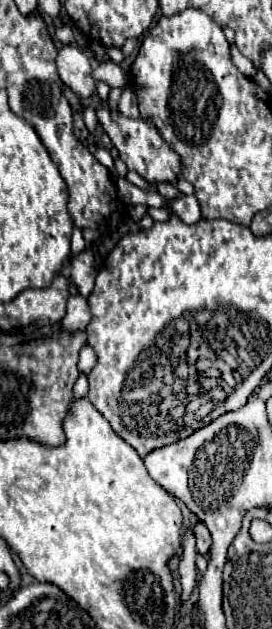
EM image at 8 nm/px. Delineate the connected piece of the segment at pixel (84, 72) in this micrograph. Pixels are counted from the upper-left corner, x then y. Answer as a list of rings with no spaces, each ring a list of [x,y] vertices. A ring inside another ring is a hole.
[[[63,45],[57,53],[57,71],[61,81],[79,97],[87,99],[95,91],[95,81],[91,77],[91,65],[83,51],[71,45]]]

